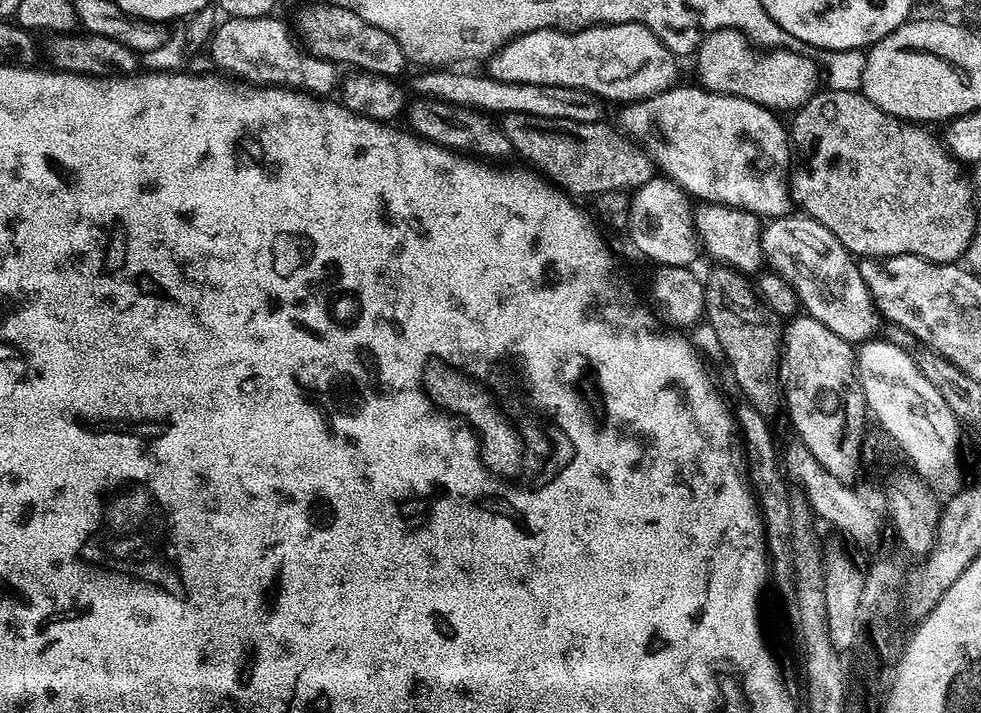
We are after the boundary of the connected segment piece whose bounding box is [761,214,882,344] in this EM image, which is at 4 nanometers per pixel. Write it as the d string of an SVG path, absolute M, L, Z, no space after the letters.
M803 214L775 217L763 227L761 244L769 267L786 278L807 315L822 322L827 329L832 330L834 334L838 334L840 338L851 344L870 341L879 333L877 330L880 324L882 326L882 317L876 308L869 288L862 279L859 263L852 253L842 246L842 242L838 241L830 230L827 230L826 226L811 216Z

